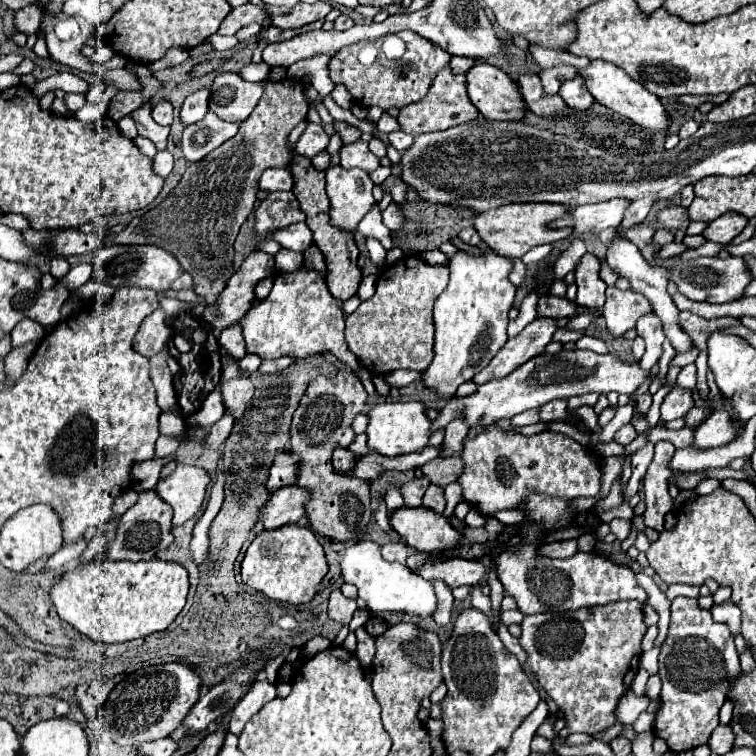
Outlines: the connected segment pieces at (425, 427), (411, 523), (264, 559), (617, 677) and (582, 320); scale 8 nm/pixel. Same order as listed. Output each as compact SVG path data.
M383 402L373 406L369 412L367 426L367 446L383 456L401 456L411 452L421 452L429 444L431 420L427 418L425 404L421 402Z
M399 508L391 516L393 530L407 542L407 546L419 552L443 552L455 548L461 540L461 534L449 524L449 520L429 508Z
M297 524L259 532L241 562L241 580L247 586L263 592L271 600L289 604L307 604L317 594L317 586L325 574L327 562L323 546L309 528Z
M637 600L629 602L613 602L601 608L581 608L575 612L549 612L549 614L533 614L525 616L521 622L519 642L527 652L527 664L535 674L537 682L545 690L545 694L559 706L563 714L565 728L561 730L561 738L583 732L583 734L599 734L617 724L617 706L621 698L629 692L631 682L639 670L641 658L641 640L645 636L643 622L643 606Z
M581 314L581 316L575 316L571 322L569 322L569 330L583 330L583 328L587 328L591 322L595 320L595 314Z

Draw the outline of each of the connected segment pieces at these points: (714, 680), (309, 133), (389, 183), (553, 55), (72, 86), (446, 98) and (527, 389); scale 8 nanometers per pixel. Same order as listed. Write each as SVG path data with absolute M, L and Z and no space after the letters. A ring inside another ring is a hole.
M679 596L671 604L671 624L669 634L661 646L659 654L659 676L663 682L661 688L661 708L655 716L655 734L665 738L669 744L669 750L683 752L683 750L695 750L701 744L709 742L711 732L719 726L719 710L727 698L727 692L731 688L731 682L741 674L739 666L739 654L733 644L733 636L725 624L715 624L711 620L711 612L703 610L697 602L697 598L685 598Z
M309 122L309 126L301 134L301 138L297 140L295 152L301 156L307 156L307 158L313 158L315 154L323 152L327 148L327 144L329 144L329 134L323 130L323 126Z
M391 175L381 184L381 187L383 191L391 195L393 202L397 204L403 204L405 202L406 185L402 180Z
M531 46L531 56L533 60L537 62L537 66L541 70L547 70L547 68L553 68L557 64L571 64L575 66L577 70L583 70L589 60L587 58L581 58L581 56L575 56L575 54L569 54L569 52L555 52L555 50L547 50L547 48L535 48Z
M57 72L57 74L53 74L53 76L49 76L49 78L41 80L41 82L37 82L35 88L33 88L33 94L37 98L41 98L47 90L57 90L57 88L61 88L65 92L85 94L87 92L87 82L81 80L79 76L71 74L71 72Z
M447 66L433 80L425 100L405 106L399 112L397 122L401 124L403 132L407 132L411 136L419 136L419 134L425 134L425 132L447 130L447 128L453 128L453 126L459 126L459 124L465 124L465 122L471 122L471 120L477 120L477 118L479 118L479 112L477 112L477 108L473 106L473 102L469 100L467 92L465 92L465 74L455 76L451 72L451 68Z
M561 350L559 354L541 354L535 356L533 360L525 362L517 370L513 370L509 376L501 380L491 380L489 384L481 384L475 394L471 396L453 396L449 404L441 410L439 418L433 422L433 430L445 428L449 420L455 418L455 414L463 412L463 416L469 420L469 426L477 424L481 420L485 426L493 424L495 420L501 418L513 418L515 414L521 414L531 408L539 408L555 398L569 398L569 396L579 396L579 394L609 394L609 392L619 392L619 394L633 394L645 380L649 372L641 370L639 364L629 364L613 354L595 354L595 352L585 352L585 350Z

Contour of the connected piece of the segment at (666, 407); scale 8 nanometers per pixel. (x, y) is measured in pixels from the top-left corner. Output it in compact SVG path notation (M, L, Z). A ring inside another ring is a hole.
M673 388L663 404L661 404L661 420L663 422L669 422L669 420L675 420L675 418L683 418L685 412L689 412L693 408L693 394L691 390L685 390L685 388Z

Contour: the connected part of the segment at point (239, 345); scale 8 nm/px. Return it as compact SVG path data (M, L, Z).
M239 322L221 330L221 344L225 344L225 348L229 348L229 352L233 352L233 356L237 358L245 356L245 340L243 340Z

